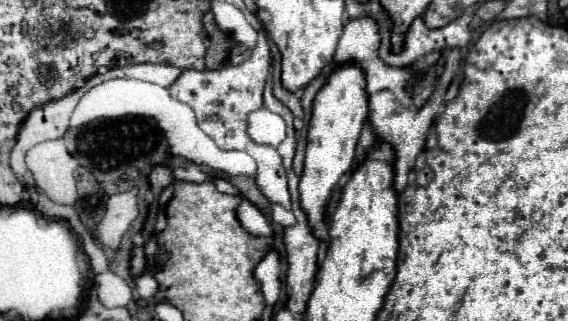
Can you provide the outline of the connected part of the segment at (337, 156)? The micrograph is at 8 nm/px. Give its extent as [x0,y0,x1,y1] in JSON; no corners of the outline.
[299,67,367,241]

